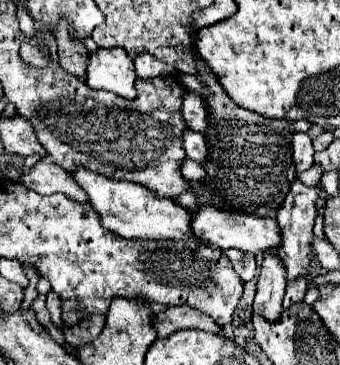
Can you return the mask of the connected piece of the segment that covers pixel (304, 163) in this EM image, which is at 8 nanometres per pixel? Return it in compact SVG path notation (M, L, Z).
M295 133L291 135L291 145L293 145L293 161L297 167L297 173L309 169L313 165L313 145L307 133Z

